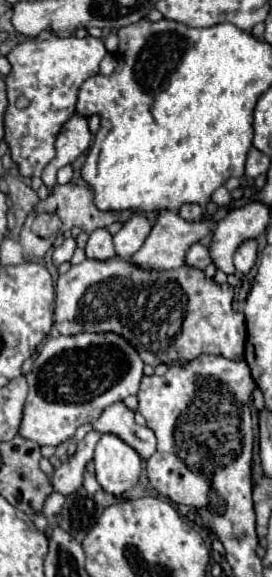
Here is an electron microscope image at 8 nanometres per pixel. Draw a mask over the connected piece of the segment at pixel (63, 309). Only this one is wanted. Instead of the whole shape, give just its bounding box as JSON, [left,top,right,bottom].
[54,255,246,363]

